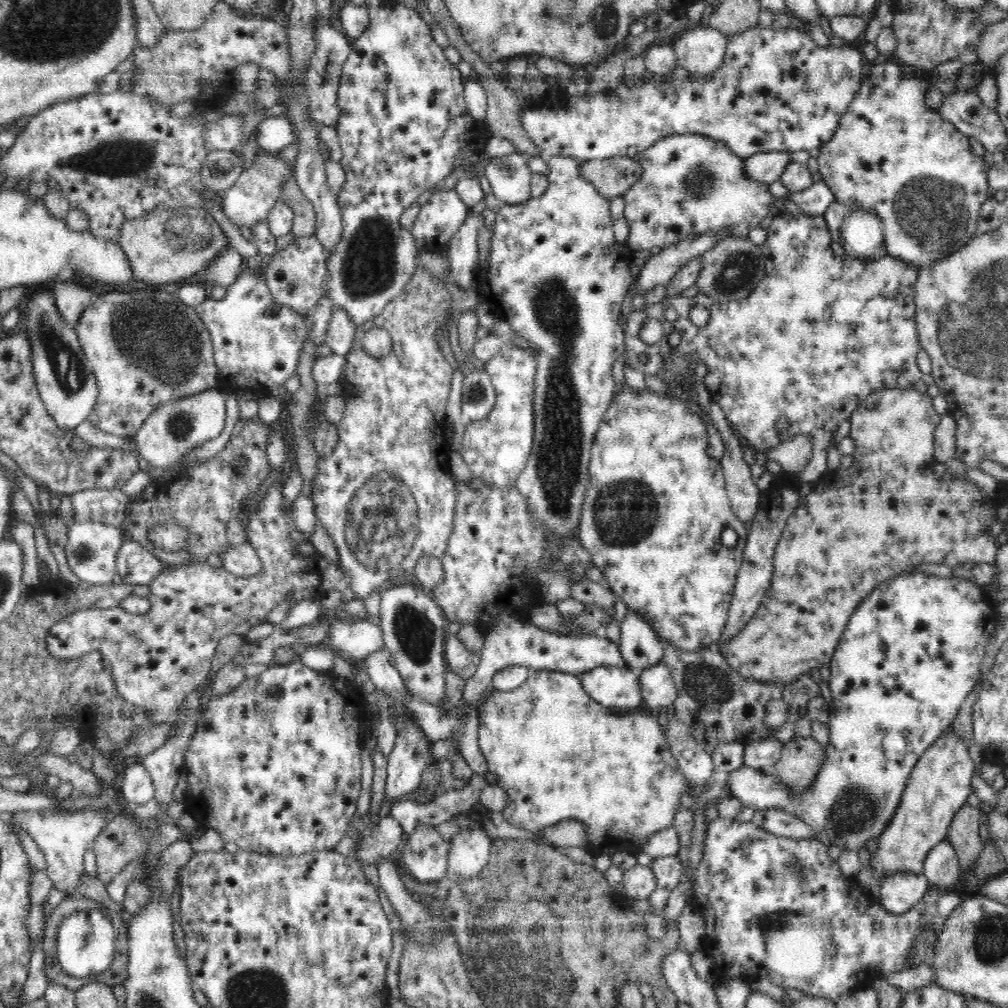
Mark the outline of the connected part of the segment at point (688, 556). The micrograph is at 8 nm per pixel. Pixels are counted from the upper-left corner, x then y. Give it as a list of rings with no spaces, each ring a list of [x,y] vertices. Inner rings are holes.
[[[624,384],[619,391],[614,392],[610,408],[604,412],[602,424],[594,436],[594,442],[592,442],[589,483],[583,500],[583,511],[578,530],[580,544],[592,554],[593,564],[602,571],[606,586],[622,599],[629,610],[643,616],[652,625],[656,636],[665,645],[672,645],[674,649],[688,652],[715,647],[719,642],[723,628],[727,623],[736,576],[742,564],[744,546],[746,546],[746,538],[748,538],[744,522],[733,513],[729,497],[725,491],[725,478],[721,463],[708,456],[708,444],[706,423],[693,402],[681,400],[671,396],[671,394],[666,396],[653,391],[650,392],[647,388],[642,392],[634,392],[627,384]],[[724,528],[732,528],[737,532],[738,540],[733,548],[728,548],[722,544],[720,536],[722,536]]]

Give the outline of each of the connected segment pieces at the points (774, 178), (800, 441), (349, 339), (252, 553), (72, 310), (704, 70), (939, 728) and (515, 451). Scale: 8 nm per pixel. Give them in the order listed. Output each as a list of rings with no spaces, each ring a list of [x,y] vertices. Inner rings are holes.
[[[758,152],[748,156],[744,163],[744,172],[748,179],[764,185],[772,185],[781,179],[790,163],[790,152]]]
[[[796,435],[790,440],[766,452],[767,460],[776,462],[783,474],[800,474],[801,470],[813,457],[814,444],[808,435]]]
[[[336,308],[328,328],[326,328],[324,342],[326,342],[326,346],[330,346],[334,354],[345,357],[352,348],[356,329],[357,325],[349,318],[349,314]]]
[[[249,542],[236,546],[228,543],[228,551],[218,554],[218,556],[223,562],[223,570],[240,578],[256,576],[262,570],[262,561],[260,561],[256,549]]]
[[[58,281],[53,289],[53,296],[56,297],[56,307],[63,320],[76,327],[84,310],[93,304],[96,294],[86,286]]]
[[[692,24],[674,43],[677,66],[687,70],[691,78],[706,82],[722,66],[726,42],[727,37],[715,28]]]
[[[910,572],[910,574],[902,574],[894,576],[892,580],[882,582],[878,588],[872,590],[872,594],[860,602],[860,606],[852,612],[842,638],[838,640],[839,646],[834,651],[832,661],[829,663],[830,667],[830,691],[832,694],[832,704],[829,706],[830,721],[828,722],[828,729],[830,729],[829,742],[824,749],[826,749],[826,760],[820,766],[820,772],[816,776],[816,781],[811,788],[804,793],[792,793],[788,786],[782,785],[774,774],[764,774],[760,770],[750,768],[745,764],[738,767],[734,772],[729,773],[727,779],[728,787],[730,787],[730,794],[734,795],[736,799],[740,799],[740,803],[744,807],[752,807],[753,809],[763,808],[780,808],[786,809],[786,812],[796,815],[796,817],[804,819],[806,824],[812,827],[814,832],[826,832],[830,838],[830,843],[833,842],[840,848],[840,850],[854,850],[865,846],[866,842],[871,838],[876,838],[887,827],[890,819],[894,816],[904,790],[906,789],[912,768],[914,768],[918,758],[924,754],[924,750],[928,746],[932,746],[940,736],[956,721],[960,708],[970,692],[977,686],[977,681],[980,677],[980,665],[984,656],[986,656],[986,645],[988,641],[992,640],[994,634],[993,626],[999,622],[996,606],[990,599],[988,599],[980,585],[976,584],[972,579],[963,579],[953,576],[952,578],[942,578],[934,575],[924,574],[923,572]],[[890,732],[900,732],[904,736],[907,744],[904,758],[900,761],[888,760],[884,755],[882,742]]]
[[[507,341],[498,350],[498,354],[494,354],[484,364],[483,369],[487,371],[495,386],[496,404],[486,418],[465,422],[460,454],[470,467],[474,478],[478,477],[485,483],[500,486],[501,489],[512,489],[518,476],[524,470],[533,448],[536,357],[529,349],[517,347]]]

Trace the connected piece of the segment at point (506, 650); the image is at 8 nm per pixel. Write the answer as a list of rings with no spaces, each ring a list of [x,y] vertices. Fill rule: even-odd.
[[[500,608],[492,630],[484,635],[481,660],[475,674],[466,681],[462,703],[468,708],[477,708],[486,690],[491,687],[492,678],[500,671],[520,665],[530,671],[548,670],[548,672],[570,673],[582,675],[589,670],[599,667],[625,667],[620,648],[608,640],[606,636],[600,638],[594,634],[579,636],[550,633],[531,622],[522,622],[515,616],[509,615],[507,608]]]

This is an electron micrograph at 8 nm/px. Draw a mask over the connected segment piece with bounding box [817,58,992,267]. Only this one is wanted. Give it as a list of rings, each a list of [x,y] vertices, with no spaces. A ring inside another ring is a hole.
[[[893,58],[872,64],[860,90],[842,114],[838,130],[819,148],[817,156],[822,182],[832,190],[835,199],[853,213],[876,215],[886,231],[887,254],[917,267],[964,249],[978,234],[980,210],[992,195],[988,185],[988,167],[982,156],[970,151],[969,137],[926,107],[924,98],[931,84],[932,81],[922,77],[911,66]]]

